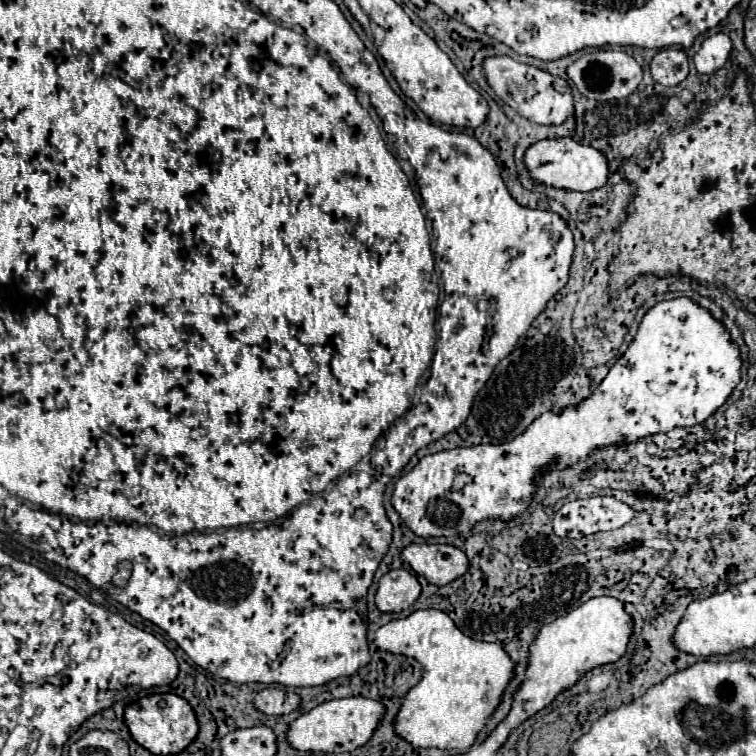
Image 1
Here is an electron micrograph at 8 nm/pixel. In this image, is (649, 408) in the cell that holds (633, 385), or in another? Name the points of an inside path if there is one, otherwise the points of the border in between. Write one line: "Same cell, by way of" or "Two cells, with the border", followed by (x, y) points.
Same cell, by way of (646, 396)

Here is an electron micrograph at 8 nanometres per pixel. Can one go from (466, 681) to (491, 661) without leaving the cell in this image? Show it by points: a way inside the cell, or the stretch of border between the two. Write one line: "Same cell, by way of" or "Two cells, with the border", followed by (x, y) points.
Same cell, by way of (483, 677)

